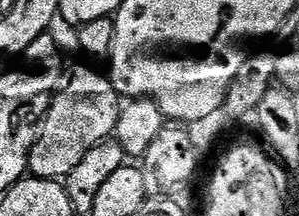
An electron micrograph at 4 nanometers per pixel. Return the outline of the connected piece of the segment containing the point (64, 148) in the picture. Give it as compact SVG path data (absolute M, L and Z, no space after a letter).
M86 65L75 66L72 70L70 67L59 75L58 87L51 95L51 107L43 117L27 161L30 173L36 178L66 180L69 172L73 172L77 163L89 153L89 148L97 148L97 144L108 141L114 135L121 96L106 73L98 74L94 65Z

